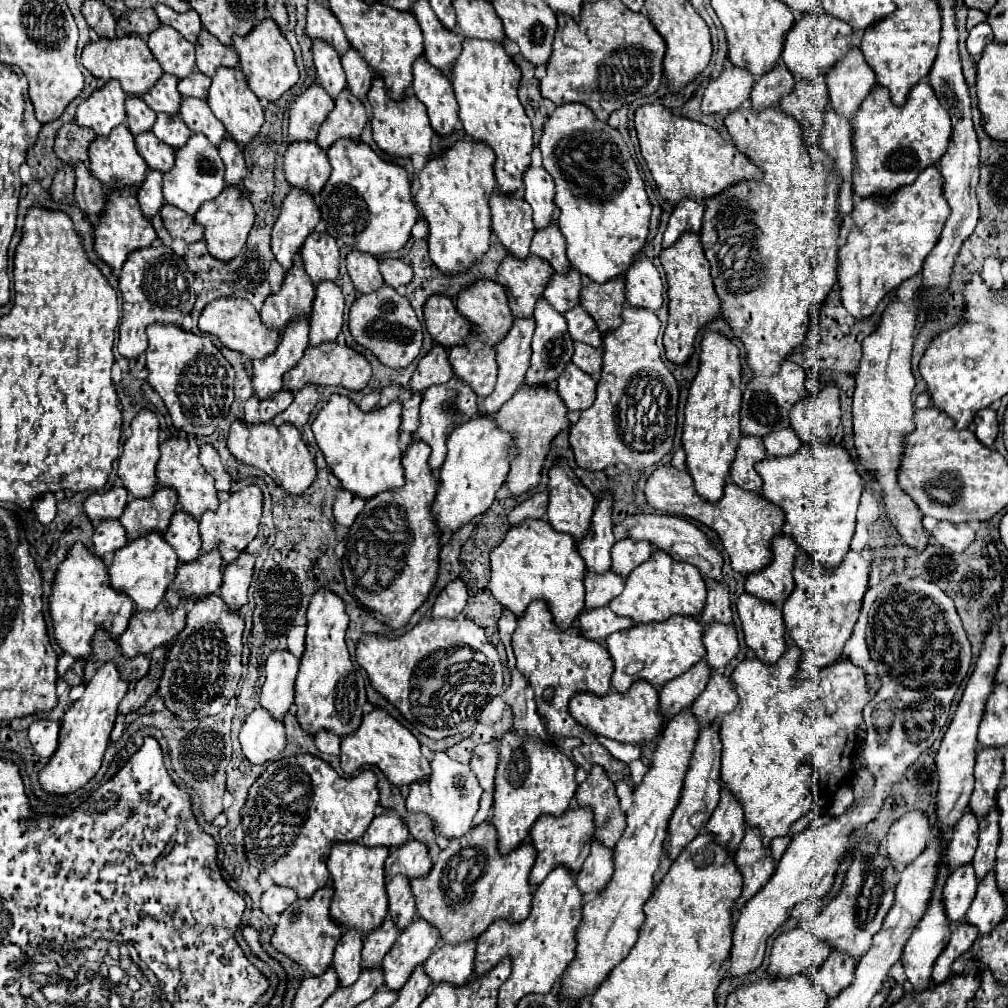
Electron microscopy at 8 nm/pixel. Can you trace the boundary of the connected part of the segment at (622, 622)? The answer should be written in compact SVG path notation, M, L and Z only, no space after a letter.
M607 606L597 610L583 610L579 616L579 632L595 642L603 642L613 632L621 632L631 626L631 618L617 618L617 614L613 614Z

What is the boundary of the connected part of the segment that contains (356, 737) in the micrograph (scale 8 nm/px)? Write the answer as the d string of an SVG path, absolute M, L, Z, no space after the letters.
M373 710L369 714L365 714L357 732L353 736L341 740L343 772L347 776L353 776L363 766L377 766L387 776L387 780L397 788L411 786L415 782L425 782L431 774L429 762L427 762L427 758L423 758L417 738L405 726L401 726L395 718L391 718L385 710Z

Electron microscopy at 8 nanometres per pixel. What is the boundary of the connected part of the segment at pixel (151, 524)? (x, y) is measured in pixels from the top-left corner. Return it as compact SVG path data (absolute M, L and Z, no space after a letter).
M159 488L151 498L133 498L127 502L119 522L131 540L147 536L149 532L163 534L169 528L171 516L177 510L177 492L169 488Z

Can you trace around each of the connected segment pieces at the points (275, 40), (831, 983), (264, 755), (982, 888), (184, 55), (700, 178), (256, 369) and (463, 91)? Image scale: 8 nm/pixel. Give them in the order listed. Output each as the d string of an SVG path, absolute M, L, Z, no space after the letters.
M267 18L261 26L257 26L253 34L247 34L245 38L233 38L233 48L239 54L241 60L239 66L247 78L247 86L261 100L267 102L279 100L299 80L299 70L295 66L293 50L287 38L281 34L279 26L271 18Z
M829 954L825 964L815 972L809 972L809 978L815 988L827 994L829 1000L839 996L845 988L851 986L855 974L853 958L843 958L843 954Z
M257 706L247 716L239 732L239 742L245 758L251 764L273 762L285 748L285 726L283 722L269 718L269 714Z
M989 874L985 882L979 882L977 896L973 900L973 906L969 908L969 914L965 916L965 922L975 926L979 930L979 938L983 938L995 930L995 926L1003 920L1003 914L1005 898L1001 898L997 882L993 882L993 874Z
M159 26L149 34L147 44L163 72L177 76L179 80L195 72L195 46L185 42L185 38L181 38L171 26Z
M645 104L637 108L635 110L635 130L639 136L641 154L657 184L657 190L671 206L677 206L685 198L695 198L697 202L701 202L705 198L721 194L725 188L741 180L761 180L761 170L757 170L757 166L753 166L753 162L749 162L749 158L745 158L745 154L741 154L735 146L729 146L717 130L705 124L699 124L695 120L675 116L669 108L661 104Z
M297 318L281 336L281 342L269 358L253 360L251 388L259 400L273 398L283 384L283 376L301 360L309 342L309 318Z
M463 40L463 52L453 66L453 88L459 102L459 118L475 142L485 142L495 152L495 178L499 194L519 194L523 174L531 166L533 128L517 98L521 70L505 54L499 42Z

